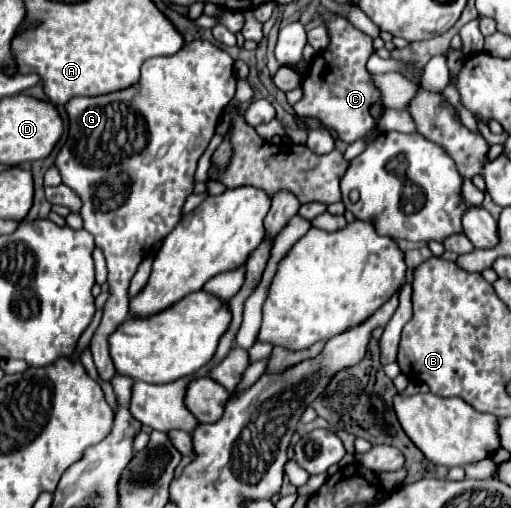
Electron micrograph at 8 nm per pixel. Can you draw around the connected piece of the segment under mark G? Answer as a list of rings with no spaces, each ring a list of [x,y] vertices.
[[[191,41],[175,55],[147,59],[141,65],[141,77],[135,85],[99,97],[73,97],[65,105],[69,115],[69,135],[53,165],[59,169],[61,181],[83,201],[83,227],[95,237],[95,245],[103,249],[109,267],[107,283],[111,287],[111,295],[105,303],[101,325],[91,339],[91,353],[99,379],[107,383],[115,377],[107,337],[113,327],[121,325],[129,315],[129,281],[143,257],[151,251],[153,243],[165,239],[167,233],[171,233],[171,229],[181,221],[181,207],[187,195],[193,193],[197,161],[215,135],[215,125],[219,123],[225,105],[233,99],[235,85],[237,77],[233,71],[233,59],[209,41]]]

